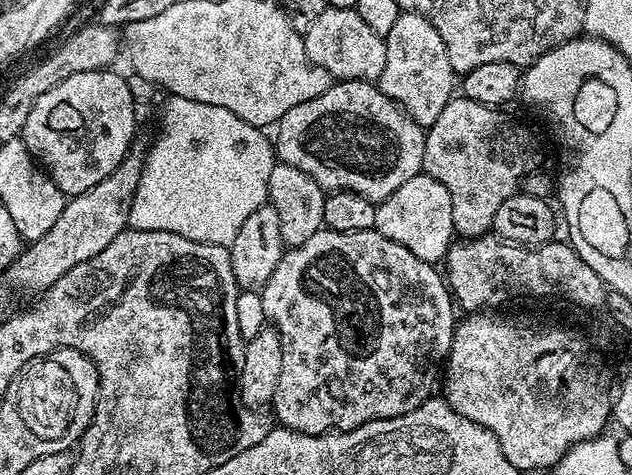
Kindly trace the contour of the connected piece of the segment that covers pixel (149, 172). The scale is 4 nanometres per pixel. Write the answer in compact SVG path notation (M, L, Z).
M171 95L168 103L163 107L163 116L159 119L159 136L155 139L155 144L150 144L149 150L143 160L143 172L141 181L137 181L137 193L133 193L133 203L129 209L128 224L136 231L168 231L177 233L181 237L189 237L189 241L201 241L202 243L212 243L227 247L237 237L241 225L249 218L249 213L253 213L259 207L268 202L267 190L269 189L269 173L273 173L277 156L272 140L267 139L260 128L249 125L249 121L241 121L237 113L229 113L221 105L205 105L201 101L189 101L189 97L177 97Z

